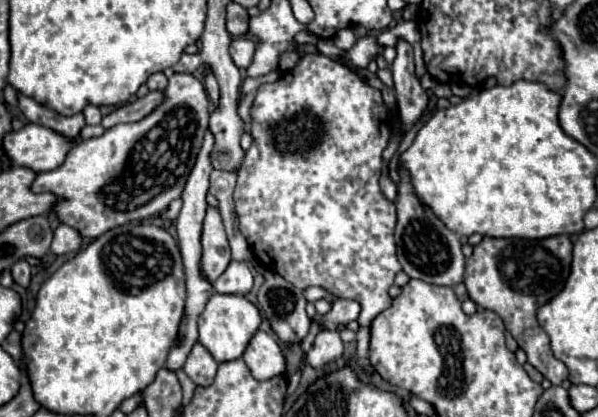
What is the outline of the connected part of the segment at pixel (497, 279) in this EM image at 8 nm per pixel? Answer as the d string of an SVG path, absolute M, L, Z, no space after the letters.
M568 234L562 236L550 236L542 240L522 240L522 238L484 238L478 246L474 246L472 256L466 260L466 274L464 274L464 284L468 290L468 296L474 304L496 312L502 320L506 330L514 336L518 346L526 352L528 362L552 384L562 384L568 378L568 368L564 362L554 358L550 350L550 338L548 334L540 328L536 320L536 310L538 310L538 296L536 294L556 294L564 288L568 274L570 274L570 264L572 264L572 242Z

